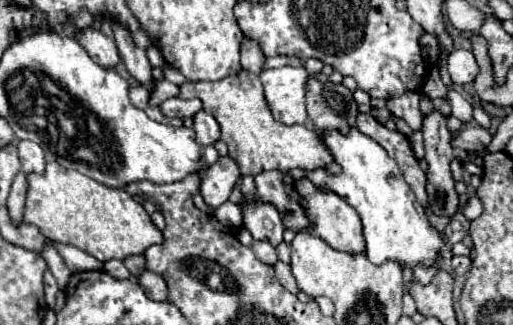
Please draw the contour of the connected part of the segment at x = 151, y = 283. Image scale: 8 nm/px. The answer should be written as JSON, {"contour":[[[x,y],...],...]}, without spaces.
{"contour":[[[144,271],[140,277],[138,277],[138,283],[140,287],[146,291],[146,295],[154,301],[164,301],[168,299],[168,287],[166,287],[166,281],[152,273],[152,271]]]}

